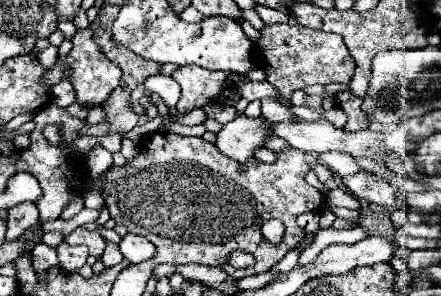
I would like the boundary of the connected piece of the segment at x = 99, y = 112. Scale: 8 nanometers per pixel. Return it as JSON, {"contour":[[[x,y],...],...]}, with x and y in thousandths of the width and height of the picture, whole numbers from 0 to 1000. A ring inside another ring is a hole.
{"contour":[[[193,348],[193,361],[197,361],[197,375],[202,375],[202,395],[197,395],[197,416],[202,416],[202,422],[215,422],[215,416],[229,416],[229,409],[234,409],[238,375],[229,368],[229,355]]]}

